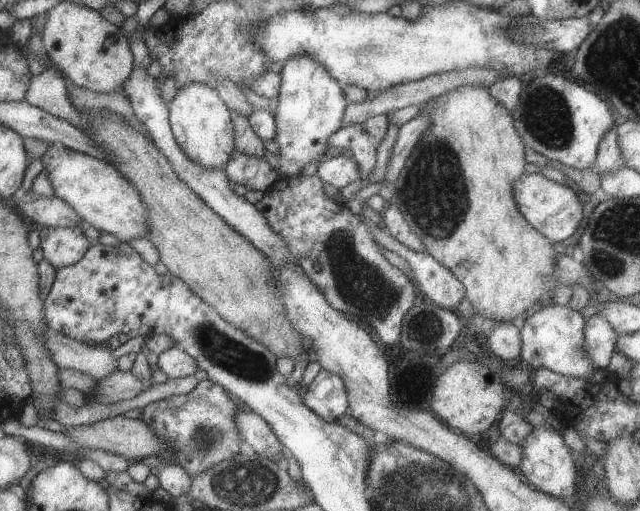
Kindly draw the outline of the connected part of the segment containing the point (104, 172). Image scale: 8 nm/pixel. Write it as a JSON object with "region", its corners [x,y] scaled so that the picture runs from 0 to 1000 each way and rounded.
{"region":[[[75,284],[63,303],[66,339],[72,339],[78,354],[78,370],[88,389],[100,393],[131,440],[147,444],[159,460],[178,460],[188,476],[200,476],[206,464],[222,464],[228,456],[225,401],[213,378],[213,370],[184,342],[184,335],[159,315],[131,299],[119,299],[113,292],[94,284]]]}

